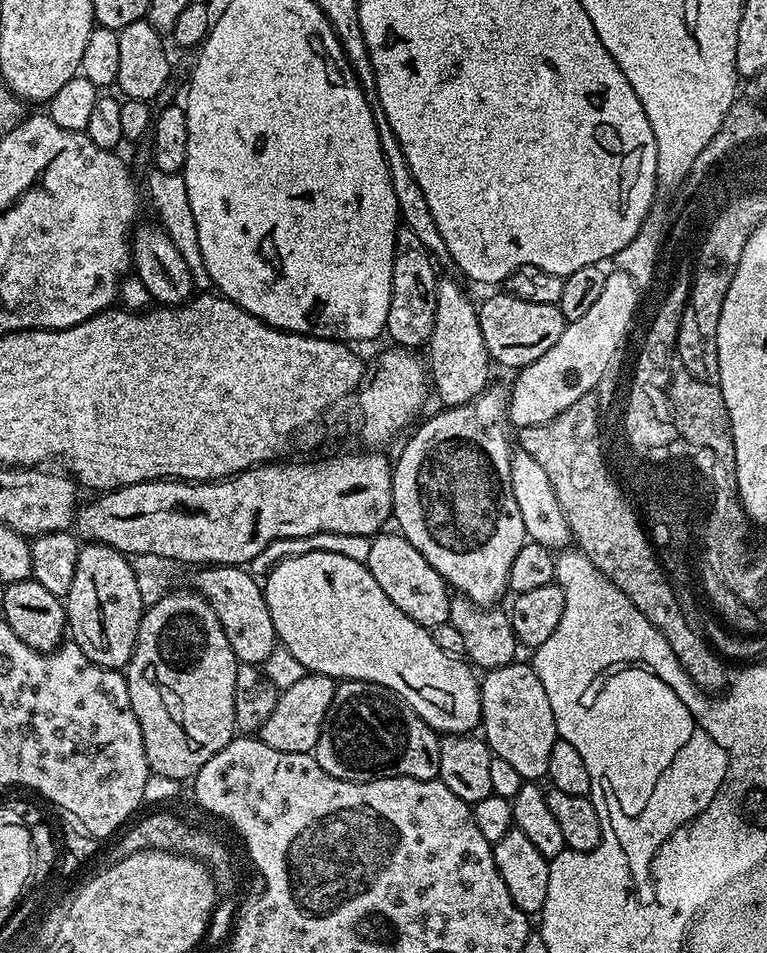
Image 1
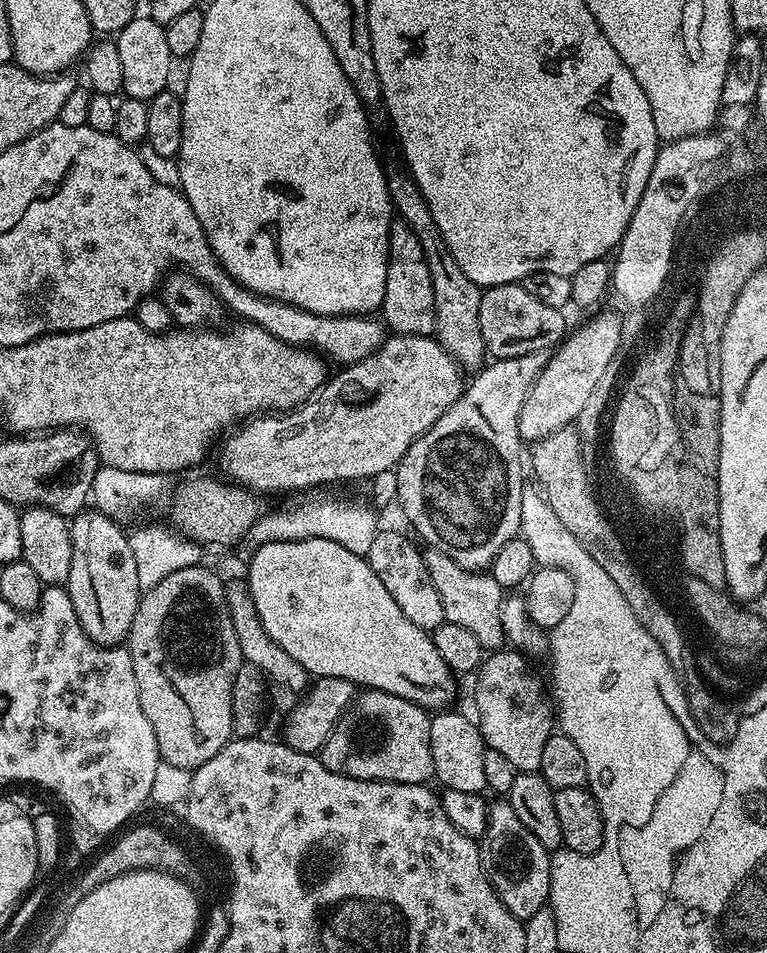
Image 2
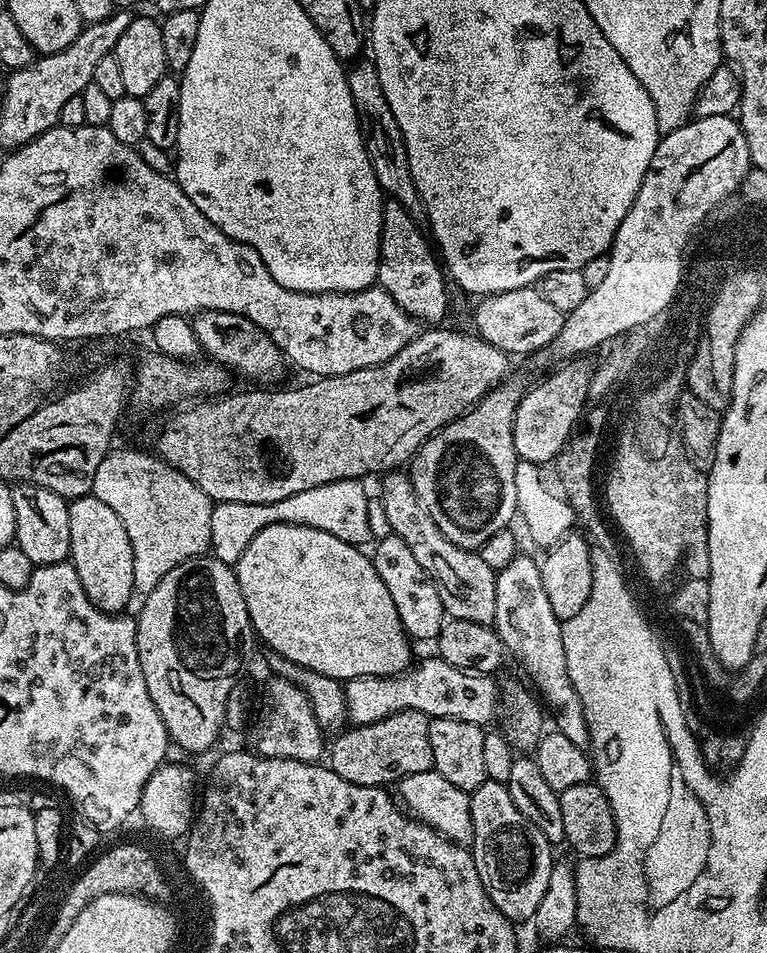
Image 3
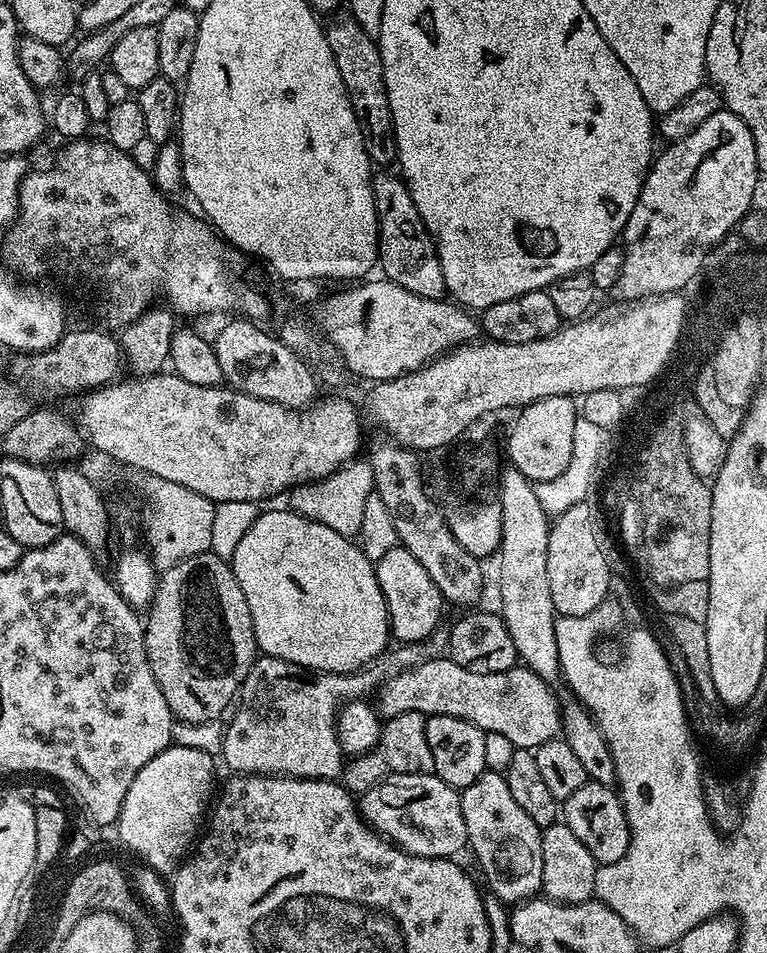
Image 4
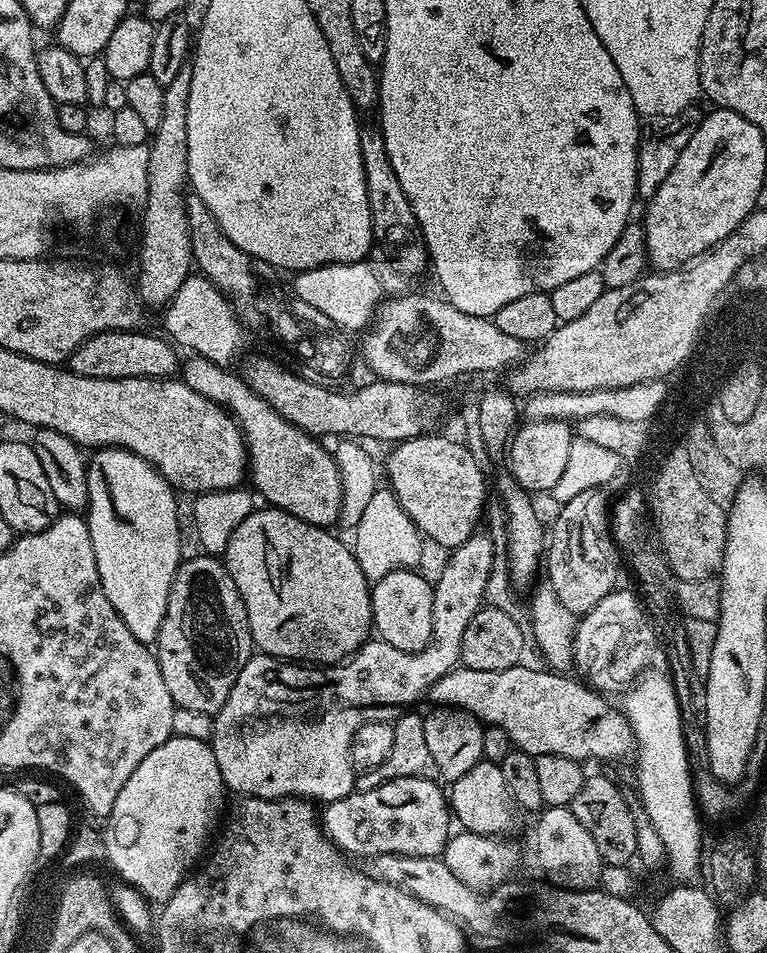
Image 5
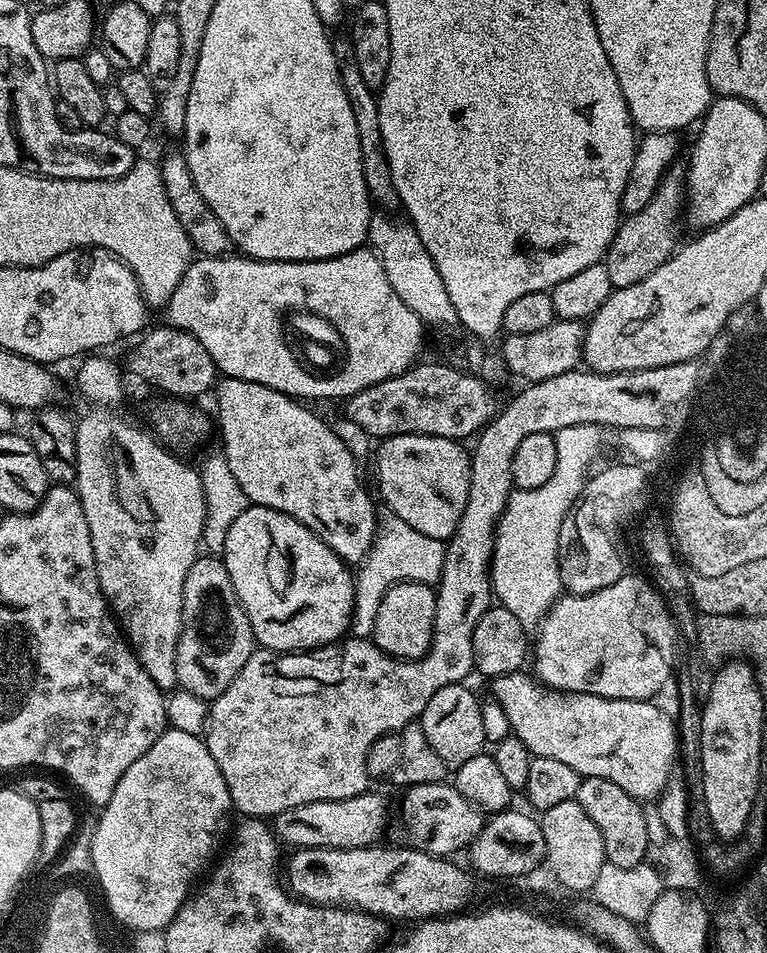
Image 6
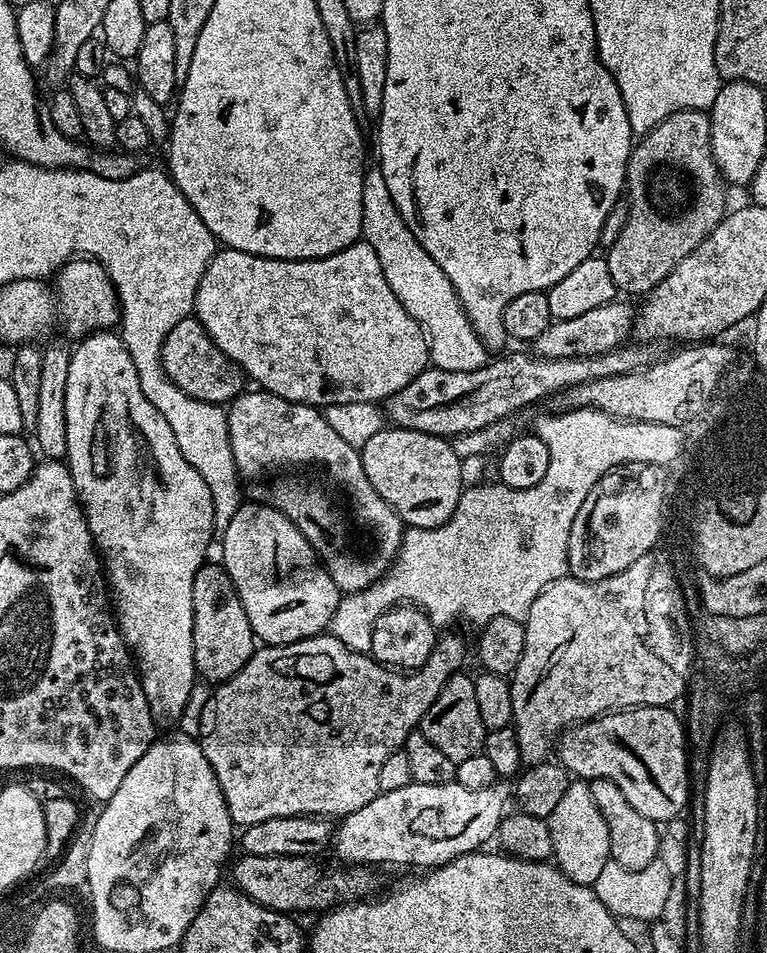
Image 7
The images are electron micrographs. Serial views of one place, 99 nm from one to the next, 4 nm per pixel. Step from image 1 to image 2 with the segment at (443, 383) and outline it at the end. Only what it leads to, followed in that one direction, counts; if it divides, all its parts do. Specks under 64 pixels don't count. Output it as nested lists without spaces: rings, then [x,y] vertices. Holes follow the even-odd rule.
[[[401,170],[389,171],[387,177],[388,193],[395,215],[410,225],[414,234],[418,234],[422,254],[426,254],[426,266],[430,266],[430,286],[434,286],[435,339],[455,358],[457,364],[465,369],[479,370],[486,363],[482,326],[478,322],[478,310],[482,306],[481,285],[466,278],[466,274],[462,274],[462,266],[454,262],[454,254],[450,254],[450,246],[446,246],[446,238],[442,238],[442,230],[438,230],[438,222],[434,222],[434,214],[430,214],[430,206],[426,198],[422,198],[411,175]]]

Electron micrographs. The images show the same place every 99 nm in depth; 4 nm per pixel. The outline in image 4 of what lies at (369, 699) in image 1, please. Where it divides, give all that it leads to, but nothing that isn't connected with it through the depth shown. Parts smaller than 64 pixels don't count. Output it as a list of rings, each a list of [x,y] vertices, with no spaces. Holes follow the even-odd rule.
[[[407,712],[385,719],[380,743],[366,754],[351,757],[343,765],[342,783],[349,792],[363,794],[393,772],[434,773],[434,758],[430,758],[430,745],[426,742],[426,718],[421,712]]]

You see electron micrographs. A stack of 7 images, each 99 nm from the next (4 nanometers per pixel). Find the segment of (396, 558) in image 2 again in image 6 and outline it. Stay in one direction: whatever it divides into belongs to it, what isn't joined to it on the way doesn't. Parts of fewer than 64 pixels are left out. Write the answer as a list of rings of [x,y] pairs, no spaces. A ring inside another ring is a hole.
[[[402,580],[384,592],[378,614],[374,618],[370,639],[388,656],[396,656],[400,660],[417,660],[430,650],[435,613],[435,587],[413,580]]]

